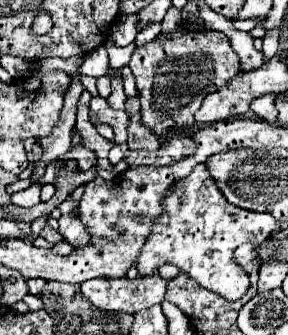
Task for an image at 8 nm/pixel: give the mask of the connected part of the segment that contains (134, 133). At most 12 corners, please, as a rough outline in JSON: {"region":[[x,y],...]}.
{"region":[[139,94],[125,100],[129,150],[157,150],[159,136],[141,122]]}

